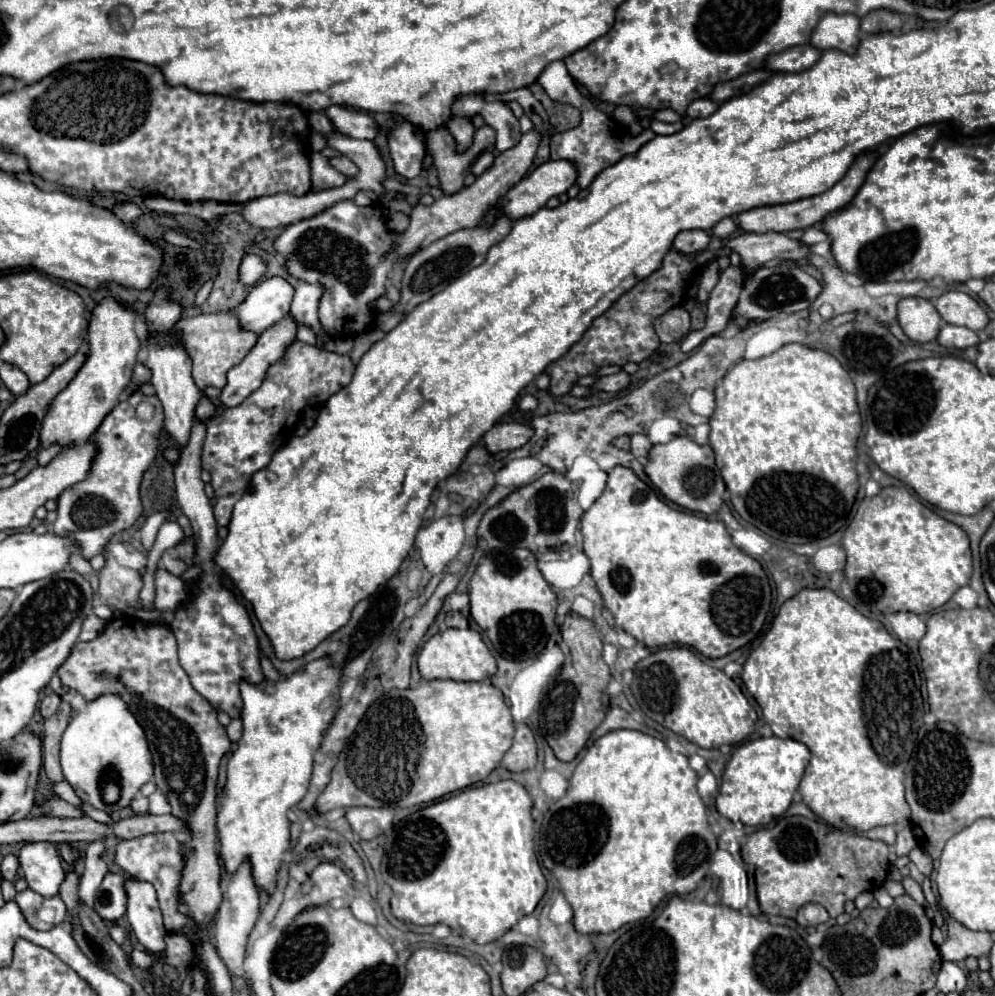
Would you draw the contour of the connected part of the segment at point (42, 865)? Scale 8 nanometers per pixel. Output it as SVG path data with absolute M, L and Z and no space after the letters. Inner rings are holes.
M25 843L19 851L19 863L29 889L41 893L43 897L53 897L59 893L59 885L65 879L65 869L53 843Z

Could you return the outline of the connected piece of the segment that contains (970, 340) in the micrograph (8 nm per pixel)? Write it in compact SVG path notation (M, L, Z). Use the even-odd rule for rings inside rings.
M943 325L937 335L937 341L947 349L965 349L979 343L975 331L959 325Z

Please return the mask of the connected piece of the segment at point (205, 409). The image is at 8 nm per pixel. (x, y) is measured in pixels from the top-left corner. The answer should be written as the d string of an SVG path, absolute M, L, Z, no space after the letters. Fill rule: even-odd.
M203 397L203 399L199 401L197 409L195 409L195 417L201 419L201 421L207 421L213 413L215 413L215 405L213 405L207 397Z

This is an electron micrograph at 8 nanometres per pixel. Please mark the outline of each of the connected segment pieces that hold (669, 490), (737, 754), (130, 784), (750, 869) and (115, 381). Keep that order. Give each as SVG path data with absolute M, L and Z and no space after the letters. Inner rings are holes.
M679 435L665 445L653 445L649 451L645 473L653 481L653 485L673 503L685 507L689 511L699 511L705 515L713 515L723 505L725 483L719 475L713 459L713 451L709 445L699 445L687 435Z
M775 735L737 745L721 779L717 811L733 823L739 821L751 827L769 825L789 809L809 759L811 753L803 743Z
M103 695L87 703L83 711L71 717L61 739L61 769L69 785L83 801L109 815L129 807L137 791L149 779L153 779L153 759L149 753L145 733L133 717L133 713L115 695ZM113 773L123 775L123 803L105 805L103 785L107 779L111 779Z
M781 817L773 825L757 829L748 836L747 843L742 847L742 857L746 864L746 871L757 881L757 897L761 911L765 915L783 915L795 917L797 909L805 903L821 903L831 917L843 913L843 905L849 899L855 899L863 891L879 889L887 879L889 869L889 847L883 841L871 841L867 837L849 835L837 829L827 827L815 819L807 817Z
M113 299L101 301L93 309L93 317L89 321L89 353L87 361L75 375L75 379L51 401L51 405L45 411L41 433L39 433L39 447L47 449L51 445L69 447L75 443L89 441L103 419L113 411L113 407L123 399L125 389L131 383L133 367L137 363L137 351L139 351L139 339L133 329L135 313L121 307Z

